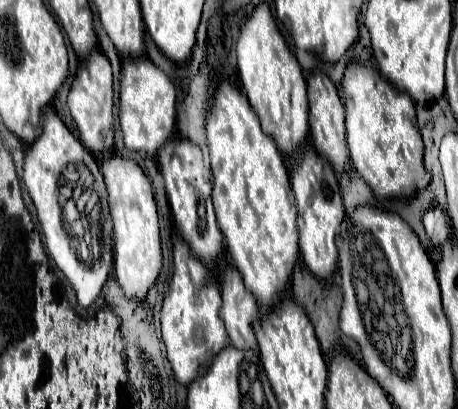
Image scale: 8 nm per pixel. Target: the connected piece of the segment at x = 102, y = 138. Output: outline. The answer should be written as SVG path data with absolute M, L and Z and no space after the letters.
M95 49L89 55L89 59L85 61L85 67L75 77L69 97L67 97L67 103L69 103L71 115L77 123L81 143L95 155L111 153L113 141L115 141L115 133L113 133L113 75L111 75L109 59L99 49Z

